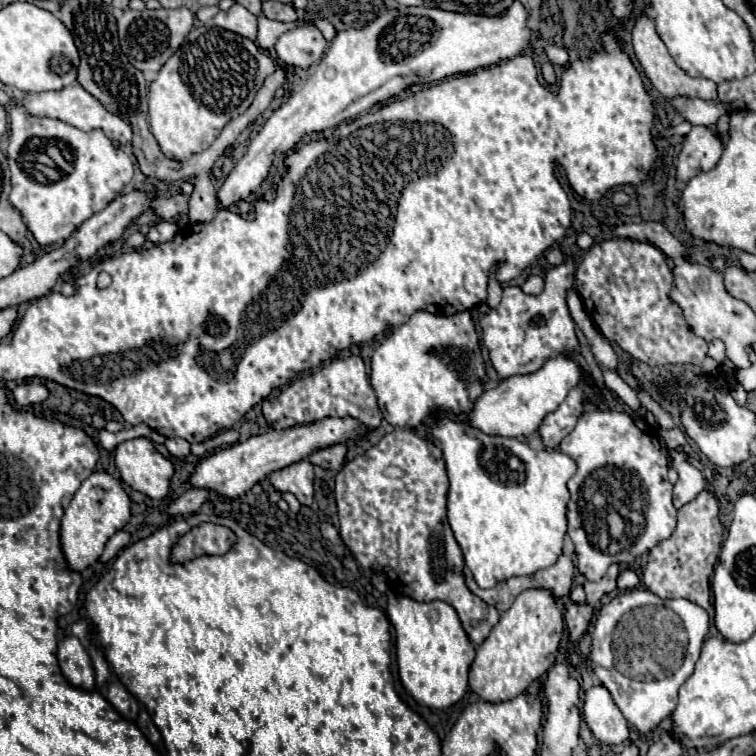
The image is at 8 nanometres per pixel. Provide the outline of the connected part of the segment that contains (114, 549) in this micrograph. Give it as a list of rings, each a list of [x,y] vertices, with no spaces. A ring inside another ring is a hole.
[[[117,531],[111,539],[109,539],[109,543],[107,543],[107,547],[105,547],[105,553],[101,555],[101,561],[109,561],[111,557],[115,557],[127,543],[131,541],[131,533],[129,531]]]

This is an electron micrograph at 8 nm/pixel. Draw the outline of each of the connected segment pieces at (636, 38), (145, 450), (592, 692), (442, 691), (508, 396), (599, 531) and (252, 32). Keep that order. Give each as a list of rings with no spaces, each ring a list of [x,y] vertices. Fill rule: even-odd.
[[[643,11],[639,17],[635,17],[635,25],[633,25],[633,35],[631,35],[631,43],[633,43],[633,51],[643,67],[643,73],[647,75],[647,79],[653,83],[653,87],[665,95],[665,97],[677,97],[677,95],[687,95],[687,97],[699,97],[699,99],[717,99],[717,85],[709,79],[695,79],[689,77],[681,67],[675,65],[675,61],[671,59],[671,55],[667,53],[665,43],[661,41],[661,37],[655,31],[655,23],[651,17],[647,17],[647,13]]]
[[[137,437],[123,441],[115,449],[115,465],[123,483],[131,485],[151,499],[167,497],[175,469],[173,463],[165,459],[149,439]]]
[[[603,685],[585,691],[583,721],[601,743],[623,743],[629,737],[627,721]]]
[[[391,595],[387,603],[387,615],[395,627],[397,667],[403,687],[419,705],[431,709],[455,705],[467,691],[469,665],[475,657],[475,649],[465,635],[455,609],[443,601],[419,603],[409,597]],[[431,611],[437,611],[435,621],[429,617]]]
[[[555,357],[547,359],[545,365],[531,373],[531,375],[515,375],[505,381],[501,381],[495,389],[483,391],[483,395],[473,403],[471,411],[467,413],[447,413],[443,409],[435,409],[429,415],[429,421],[435,421],[439,417],[451,417],[455,421],[467,421],[471,427],[483,431],[485,435],[499,435],[499,437],[527,437],[535,433],[543,421],[543,417],[551,411],[555,411],[561,401],[567,397],[569,389],[573,389],[581,381],[581,367],[571,357]]]
[[[593,409],[593,411],[587,411],[585,415],[579,417],[575,429],[561,441],[559,449],[577,463],[577,473],[575,473],[573,479],[567,483],[567,487],[569,487],[569,491],[571,491],[571,501],[569,501],[569,505],[567,505],[567,519],[569,519],[569,531],[567,531],[567,535],[571,537],[571,541],[573,541],[573,545],[575,545],[575,553],[577,553],[577,563],[575,563],[575,567],[585,575],[587,581],[599,581],[599,579],[605,575],[605,571],[607,571],[607,567],[609,567],[611,563],[633,563],[639,555],[647,553],[651,547],[655,547],[659,541],[667,539],[667,537],[673,533],[677,509],[673,507],[673,501],[671,501],[671,499],[673,499],[673,495],[671,495],[673,485],[671,485],[669,479],[667,479],[667,467],[669,467],[667,449],[661,447],[659,437],[657,437],[657,431],[655,431],[645,419],[641,419],[641,417],[637,417],[637,415],[627,415],[625,411],[611,411],[611,409],[603,409],[603,411],[601,411],[601,409]]]
[[[235,3],[229,11],[219,11],[215,15],[215,25],[239,33],[243,37],[249,37],[253,41],[257,39],[257,17],[239,3]]]

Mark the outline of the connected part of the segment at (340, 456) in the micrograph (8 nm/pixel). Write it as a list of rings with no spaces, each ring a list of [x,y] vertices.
[[[333,445],[333,447],[327,447],[327,449],[319,449],[315,453],[309,455],[309,461],[313,465],[319,465],[323,469],[331,469],[331,471],[339,471],[341,465],[345,463],[345,457],[347,457],[347,445]]]

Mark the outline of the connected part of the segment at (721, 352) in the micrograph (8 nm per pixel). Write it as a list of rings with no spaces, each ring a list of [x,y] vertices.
[[[715,339],[708,344],[707,355],[719,363],[722,363],[726,358],[725,346],[722,341]]]

